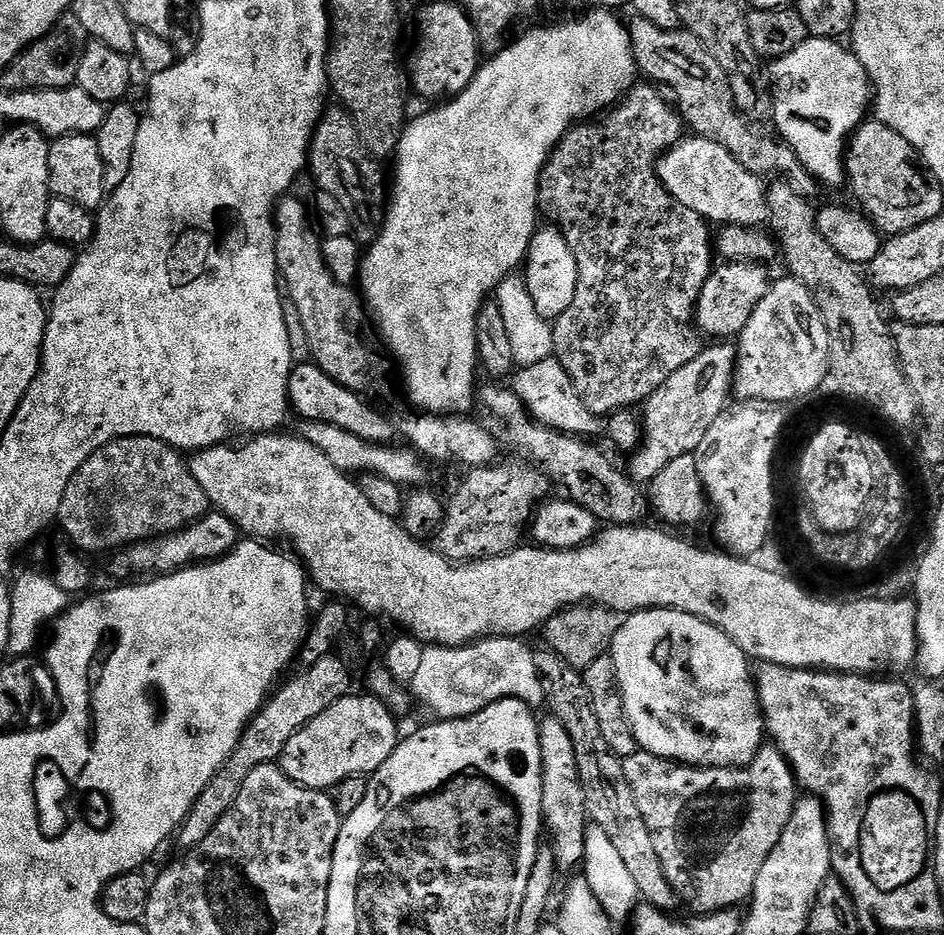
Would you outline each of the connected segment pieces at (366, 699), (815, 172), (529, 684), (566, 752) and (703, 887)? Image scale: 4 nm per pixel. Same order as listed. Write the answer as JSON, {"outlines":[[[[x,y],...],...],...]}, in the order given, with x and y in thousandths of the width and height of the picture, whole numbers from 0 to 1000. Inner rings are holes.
{"outlines":[[[[393,742],[363,744],[350,759],[341,759],[333,772],[320,776],[299,802],[297,821],[308,834],[325,843],[351,845],[358,836],[372,830],[390,830],[399,826],[417,806],[422,795],[421,767]]],[[[857,41],[849,45],[841,53],[837,53],[837,58],[825,60],[823,64],[817,65],[814,72],[814,86],[818,89],[818,128],[822,132],[821,140],[824,142],[825,149],[834,154],[836,158],[841,160],[841,165],[850,173],[850,178],[859,187],[863,188],[870,198],[873,197],[891,197],[896,193],[896,155],[899,153],[900,147],[912,133],[915,132],[922,120],[922,108],[926,103],[926,95],[919,88],[919,80],[913,71],[913,66],[901,50],[890,48],[891,44],[886,41]]],[[[523,680],[490,693],[450,692],[434,739],[462,765],[459,767],[463,771],[501,766],[529,749],[551,749],[565,759],[575,758],[574,725],[570,725],[570,712],[566,712],[565,694],[555,688],[544,680]]],[[[581,764],[571,771],[572,776],[572,805],[574,806],[574,866],[576,867],[575,880],[578,890],[585,893],[583,906],[589,912],[589,927],[594,934],[605,934],[613,929],[619,923],[621,909],[621,888],[625,880],[621,866],[621,849],[617,845],[617,832],[612,830],[612,811],[608,809],[608,794],[604,794],[604,785],[600,785],[600,776]]],[[[821,798],[806,799],[805,805],[786,821],[738,821],[721,817],[715,813],[703,813],[688,804],[676,802],[671,809],[660,810],[663,836],[667,836],[667,845],[672,845],[672,853],[676,858],[676,866],[680,866],[680,875],[684,875],[684,883],[689,887],[689,896],[693,896],[693,909],[697,909],[697,922],[701,922],[701,930],[706,930],[706,939],[710,948],[720,958],[726,968],[730,967],[734,976],[760,975],[766,971],[778,971],[787,968],[796,959],[799,943],[803,943],[803,930],[807,930],[811,918],[816,918],[816,909],[824,905],[824,896],[828,896],[828,888],[833,888],[833,879],[837,879],[837,871],[845,855],[845,840],[839,820],[835,818],[826,801]]]]}

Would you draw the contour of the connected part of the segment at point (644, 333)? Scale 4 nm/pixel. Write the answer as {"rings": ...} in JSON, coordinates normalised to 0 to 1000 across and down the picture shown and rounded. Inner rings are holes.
{"rings":[[[671,93],[651,114],[641,119],[635,126],[628,127],[626,130],[614,130],[606,136],[593,149],[592,154],[585,161],[585,166],[576,175],[576,181],[572,184],[571,226],[574,228],[575,234],[576,231],[581,234],[577,236],[592,243],[608,272],[608,280],[612,284],[612,306],[608,310],[608,323],[604,323],[600,333],[589,339],[585,347],[587,380],[591,387],[595,387],[595,391],[600,391],[600,400],[604,400],[604,409],[608,409],[608,417],[612,417],[612,426],[617,426],[617,430],[621,430],[621,439],[625,439],[637,447],[643,446],[649,441],[669,439],[681,433],[682,429],[689,426],[689,421],[693,421],[693,417],[697,417],[697,413],[701,413],[701,409],[706,409],[706,404],[710,404],[710,400],[714,400],[714,396],[722,396],[722,391],[727,391],[727,387],[735,387],[735,383],[739,383],[744,371],[744,359],[735,345],[737,324],[744,314],[744,306],[748,306],[748,297],[756,286],[756,277],[754,278],[754,274],[756,275],[756,252],[755,249],[750,249],[751,236],[737,229],[735,225],[719,218],[703,202],[694,182],[697,168],[715,154],[720,153],[726,144],[727,134],[720,121],[709,108],[707,111],[698,103],[700,99],[694,93],[678,93]]]}

